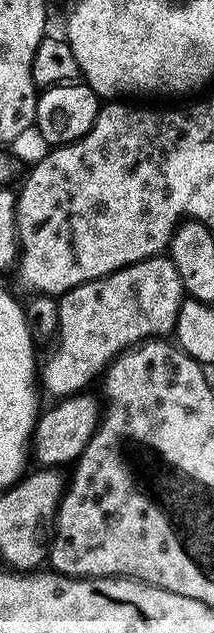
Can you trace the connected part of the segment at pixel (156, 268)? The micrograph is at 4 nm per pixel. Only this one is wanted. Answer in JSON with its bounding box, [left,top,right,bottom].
[39,255,187,398]

